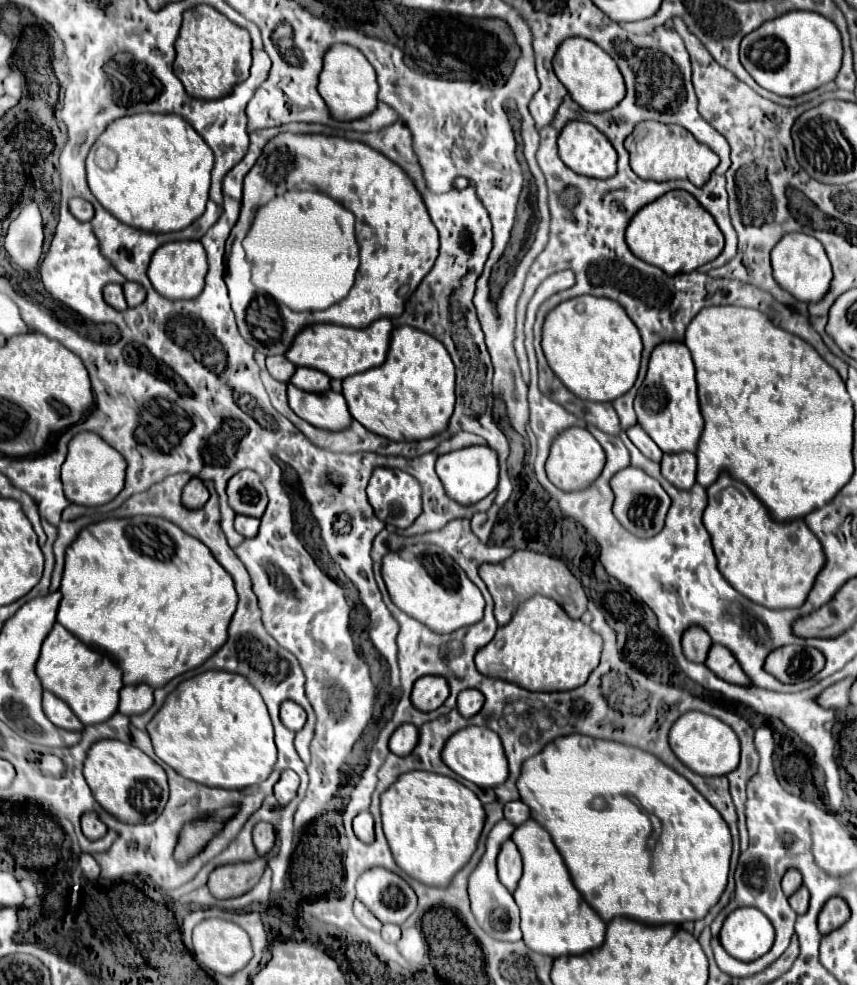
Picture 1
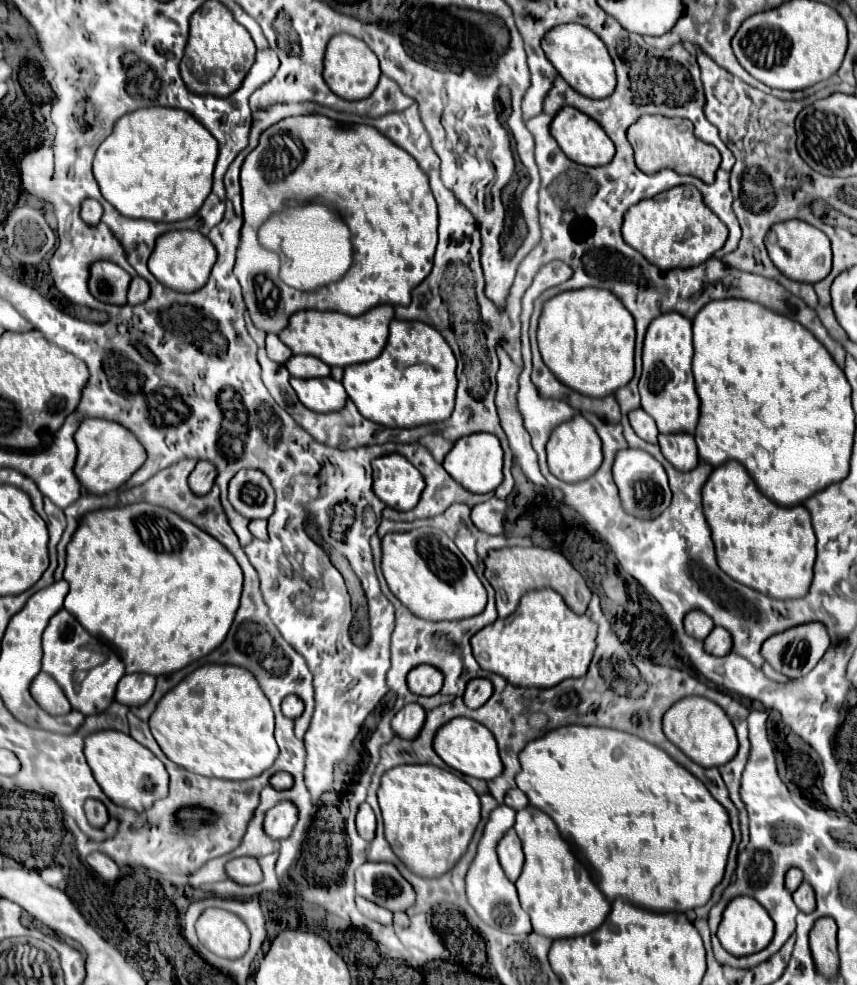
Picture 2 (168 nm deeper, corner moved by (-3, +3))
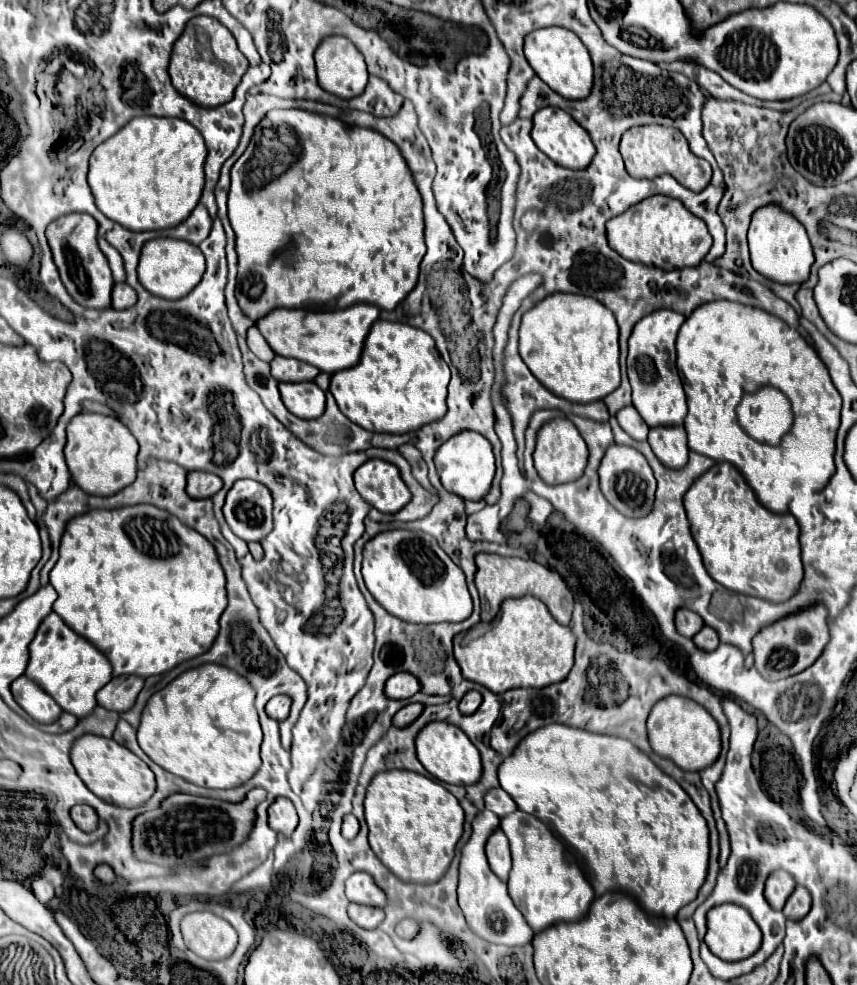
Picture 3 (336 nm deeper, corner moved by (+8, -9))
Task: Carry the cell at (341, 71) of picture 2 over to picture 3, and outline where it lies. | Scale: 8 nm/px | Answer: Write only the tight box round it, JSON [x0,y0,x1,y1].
[315,35,367,99]

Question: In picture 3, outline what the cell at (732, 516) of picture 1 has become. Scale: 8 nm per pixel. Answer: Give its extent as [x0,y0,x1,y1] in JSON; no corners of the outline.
[683,463,803,603]

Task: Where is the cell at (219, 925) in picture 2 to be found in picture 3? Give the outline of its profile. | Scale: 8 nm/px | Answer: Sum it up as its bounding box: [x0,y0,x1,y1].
[181,911,237,961]

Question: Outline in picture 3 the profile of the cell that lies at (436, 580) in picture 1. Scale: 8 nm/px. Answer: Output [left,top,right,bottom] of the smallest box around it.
[363,531,473,623]

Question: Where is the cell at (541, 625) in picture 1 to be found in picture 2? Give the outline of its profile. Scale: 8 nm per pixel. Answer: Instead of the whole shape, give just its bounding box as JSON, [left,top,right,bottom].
[472,589,596,687]

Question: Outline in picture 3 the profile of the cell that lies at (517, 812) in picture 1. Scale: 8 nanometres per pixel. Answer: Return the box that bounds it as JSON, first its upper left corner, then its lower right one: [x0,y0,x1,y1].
[485,787,517,817]

